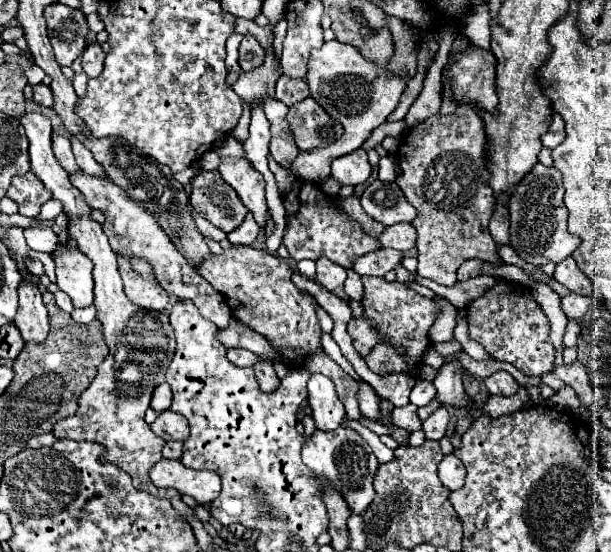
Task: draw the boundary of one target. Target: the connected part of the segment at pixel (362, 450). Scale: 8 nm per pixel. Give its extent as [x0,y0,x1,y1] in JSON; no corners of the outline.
[302,425,378,515]

